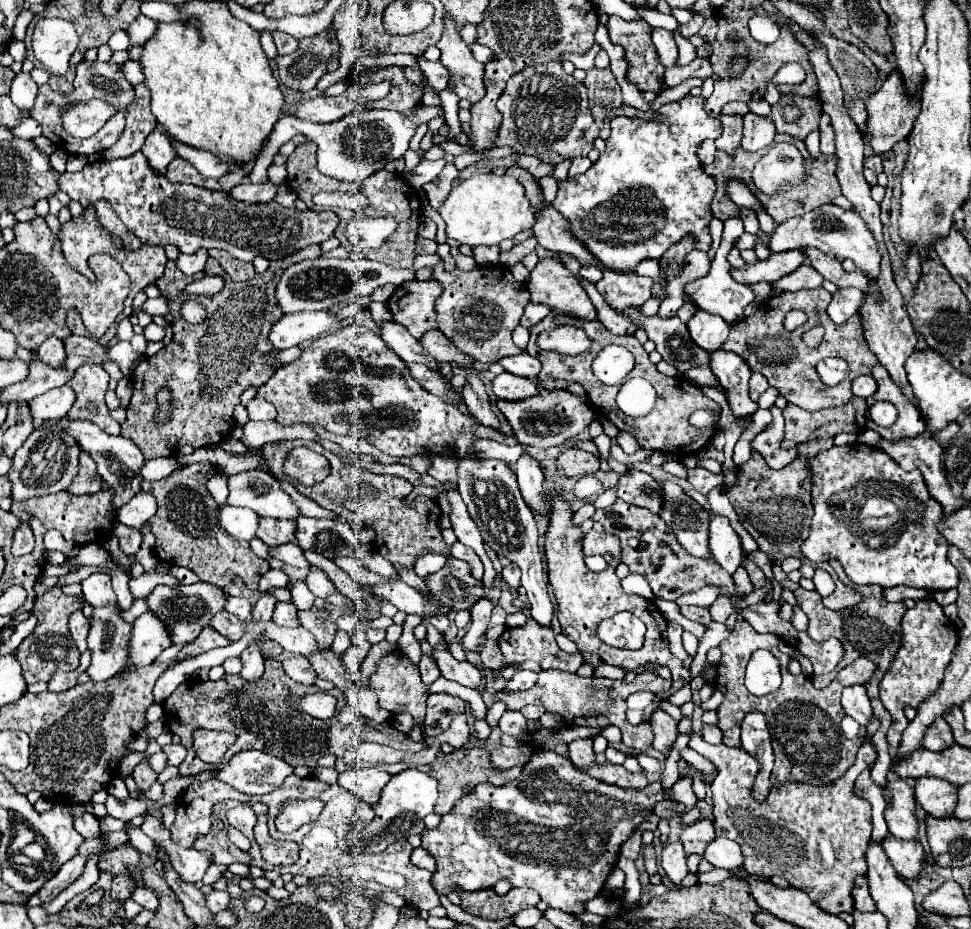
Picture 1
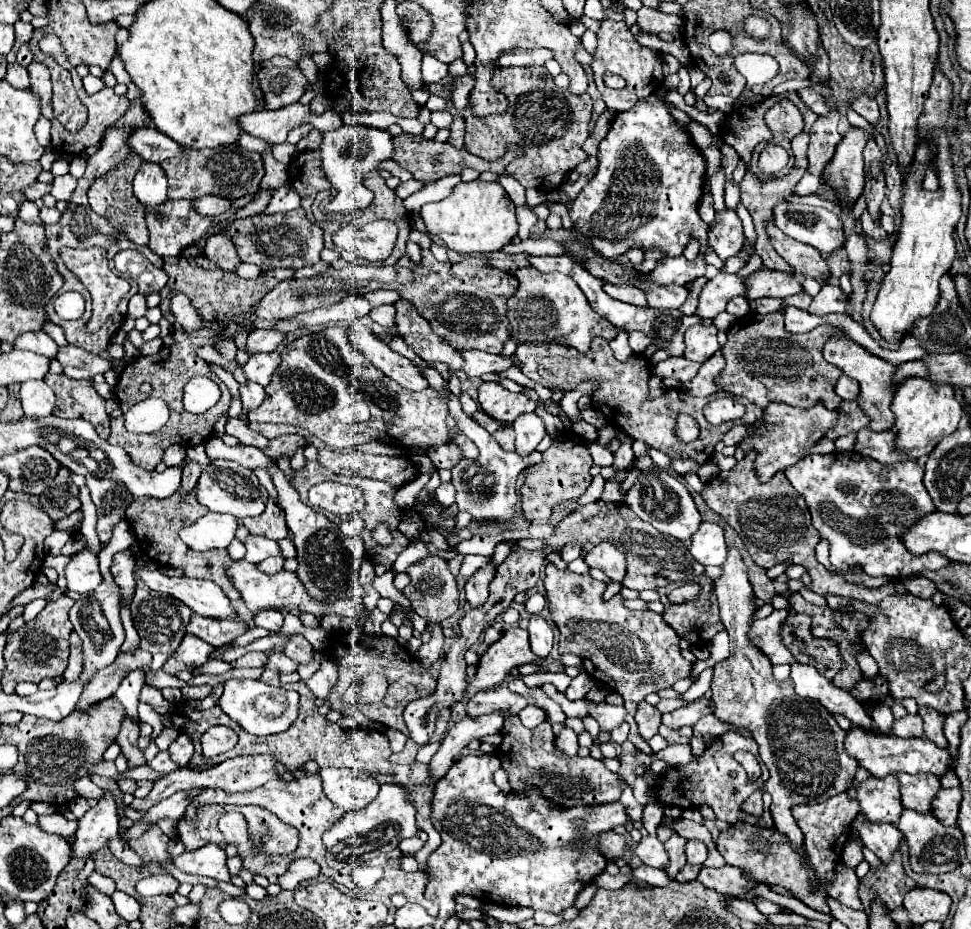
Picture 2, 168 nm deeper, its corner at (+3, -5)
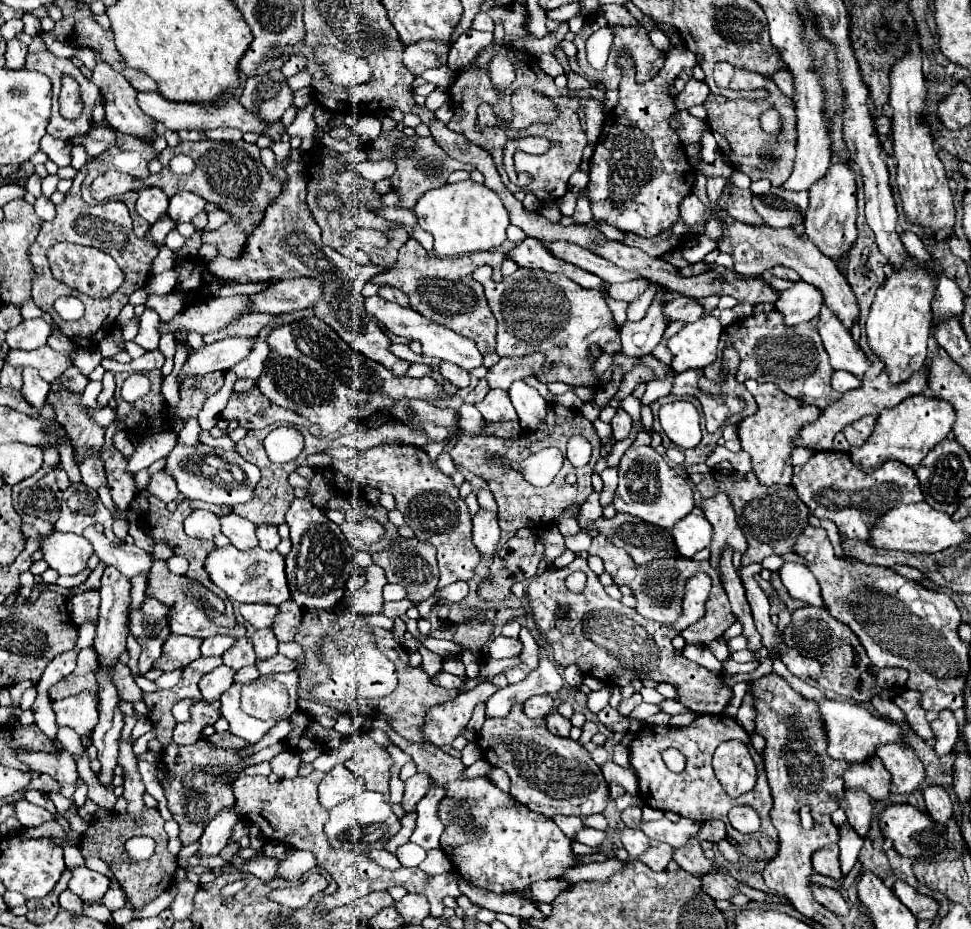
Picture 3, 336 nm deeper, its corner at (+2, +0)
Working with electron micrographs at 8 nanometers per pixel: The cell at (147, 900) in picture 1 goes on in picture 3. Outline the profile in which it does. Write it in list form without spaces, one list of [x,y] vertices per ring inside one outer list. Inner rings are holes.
[[[109,888],[107,894],[103,896],[103,902],[101,904],[105,904],[111,912],[113,910],[119,910],[119,908],[125,908],[125,904],[127,904],[125,892],[121,888]]]

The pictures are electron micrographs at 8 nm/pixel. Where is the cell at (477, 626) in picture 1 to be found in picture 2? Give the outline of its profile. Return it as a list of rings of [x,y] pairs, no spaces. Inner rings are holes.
[[[492,563],[486,565],[484,569],[478,569],[466,583],[466,601],[470,607],[480,607],[486,601],[488,595],[488,585],[494,579],[494,567]]]

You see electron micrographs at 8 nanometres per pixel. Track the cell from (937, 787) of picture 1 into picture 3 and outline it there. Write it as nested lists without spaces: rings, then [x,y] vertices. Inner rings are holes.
[[[899,742],[879,746],[877,756],[883,760],[883,766],[889,770],[891,784],[895,784],[895,790],[899,794],[911,794],[923,782],[925,768],[911,746],[907,744],[899,746]]]

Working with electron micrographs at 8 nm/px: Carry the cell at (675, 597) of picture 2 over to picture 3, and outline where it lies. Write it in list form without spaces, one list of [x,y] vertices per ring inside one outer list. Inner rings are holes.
[[[575,558],[567,568],[555,572],[543,572],[533,578],[527,586],[527,610],[533,616],[537,628],[543,632],[545,640],[553,650],[553,660],[561,666],[575,664],[583,674],[599,678],[613,686],[627,686],[631,678],[651,678],[655,682],[667,682],[677,688],[677,700],[699,714],[723,714],[731,702],[733,690],[723,682],[723,676],[711,674],[707,668],[673,654],[673,634],[681,632],[689,624],[697,622],[705,614],[705,602],[709,598],[711,580],[705,574],[697,574],[685,586],[683,614],[673,626],[665,626],[653,620],[647,620],[623,606],[619,600],[613,600],[603,590],[599,576],[589,570],[587,560]],[[581,570],[587,574],[587,584],[583,592],[571,592],[565,586],[565,578]],[[557,606],[571,606],[571,612],[565,620],[555,616]]]

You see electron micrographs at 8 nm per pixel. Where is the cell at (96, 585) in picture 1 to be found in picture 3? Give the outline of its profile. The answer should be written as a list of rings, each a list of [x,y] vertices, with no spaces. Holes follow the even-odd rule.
[[[53,528],[47,536],[39,538],[39,552],[49,568],[57,570],[61,576],[71,576],[85,568],[89,556],[93,554],[93,546],[83,536]]]

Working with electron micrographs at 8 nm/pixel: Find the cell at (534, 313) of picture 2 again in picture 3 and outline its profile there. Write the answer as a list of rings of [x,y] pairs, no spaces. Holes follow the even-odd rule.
[[[481,266],[473,272],[473,278],[483,284],[487,302],[497,320],[497,354],[501,358],[519,358],[541,352],[547,358],[547,366],[543,366],[543,370],[539,370],[535,378],[543,384],[565,382],[569,386],[601,388],[603,384],[611,382],[615,368],[621,368],[621,374],[625,376],[637,364],[649,366],[655,374],[655,380],[663,380],[671,374],[671,368],[663,366],[663,362],[659,362],[653,354],[641,358],[621,354],[617,324],[599,290],[583,290],[579,284],[571,282],[563,274],[529,268],[519,268],[511,276],[505,276],[501,282],[493,282],[489,266]],[[593,344],[599,344],[603,352],[613,354],[615,358],[613,366],[607,368],[603,374],[593,372],[593,364],[597,358],[591,358],[591,354],[587,354]]]

